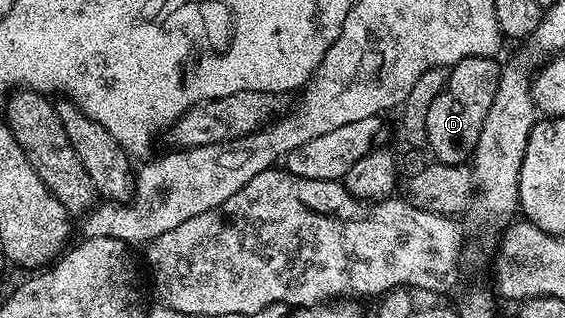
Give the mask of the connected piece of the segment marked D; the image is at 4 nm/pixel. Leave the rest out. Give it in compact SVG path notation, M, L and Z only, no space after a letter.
M470 57L450 66L445 87L441 95L433 99L425 119L426 148L431 149L435 156L432 158L438 164L466 165L472 160L485 117L496 98L501 70L497 62L495 57Z

